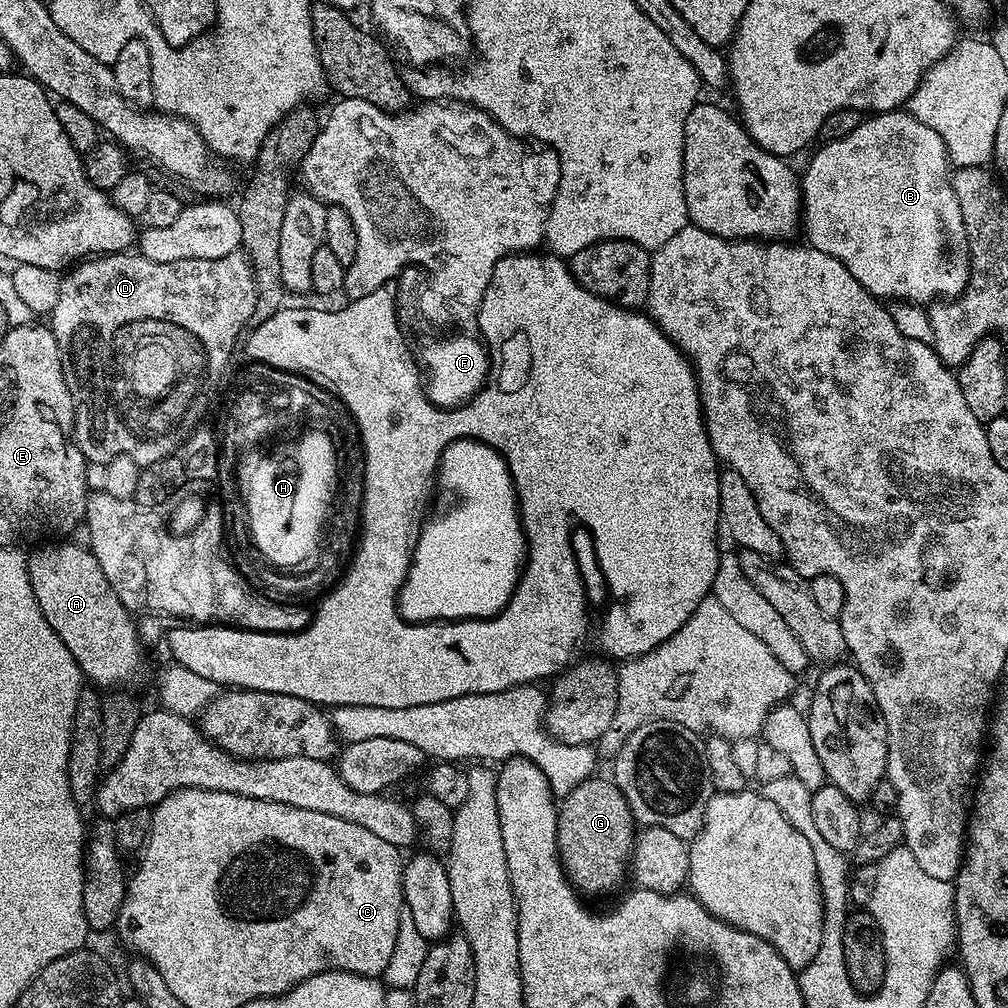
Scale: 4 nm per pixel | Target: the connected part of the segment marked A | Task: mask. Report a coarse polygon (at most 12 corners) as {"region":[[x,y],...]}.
{"region":[[90,550],[28,556],[43,617],[104,689],[144,660],[133,615]]}

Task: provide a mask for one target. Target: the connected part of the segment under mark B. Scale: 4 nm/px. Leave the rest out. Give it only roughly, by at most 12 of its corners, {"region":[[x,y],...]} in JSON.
{"region":[[877,112],[802,172],[802,232],[884,302],[972,273],[948,151]]}

